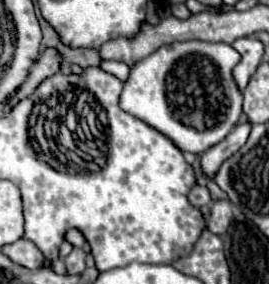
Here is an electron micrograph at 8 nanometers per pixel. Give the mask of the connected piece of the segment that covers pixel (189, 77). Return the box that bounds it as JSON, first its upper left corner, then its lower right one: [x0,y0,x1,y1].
[121,41,243,155]

